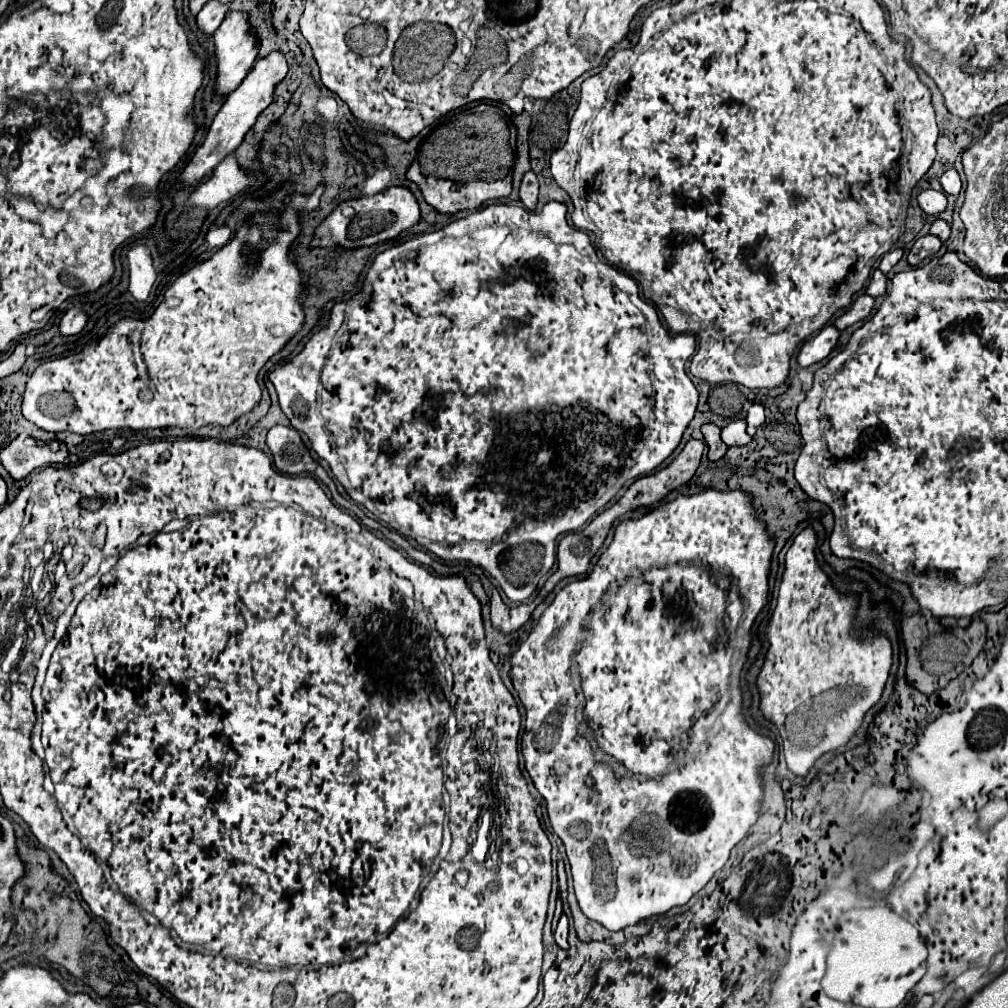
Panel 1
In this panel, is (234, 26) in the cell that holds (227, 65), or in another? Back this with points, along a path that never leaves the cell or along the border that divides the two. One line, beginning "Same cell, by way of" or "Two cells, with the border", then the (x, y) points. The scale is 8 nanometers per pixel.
Same cell, by way of (226, 45)

